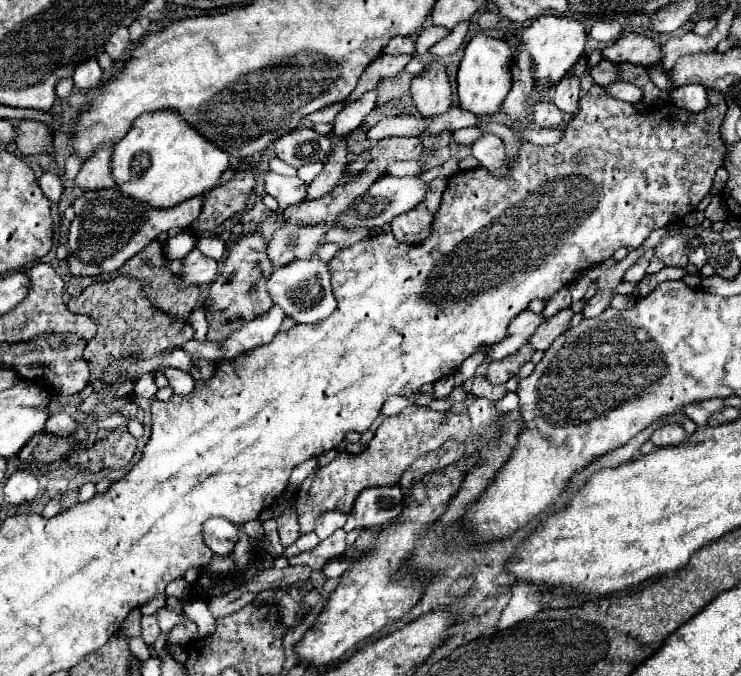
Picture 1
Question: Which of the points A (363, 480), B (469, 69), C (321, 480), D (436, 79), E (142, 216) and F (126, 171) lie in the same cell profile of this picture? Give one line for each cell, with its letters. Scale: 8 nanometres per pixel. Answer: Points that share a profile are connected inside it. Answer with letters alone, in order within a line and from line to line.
A C
B
D
E
F

